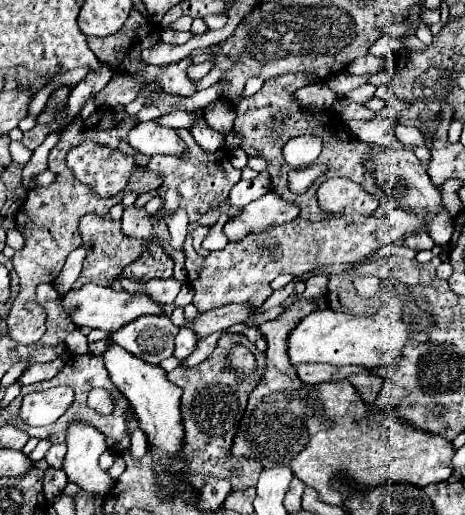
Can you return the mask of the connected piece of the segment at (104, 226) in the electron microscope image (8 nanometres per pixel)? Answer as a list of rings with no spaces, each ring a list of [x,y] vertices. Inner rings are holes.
[[[87,213],[81,223],[79,223],[79,233],[83,239],[83,247],[87,251],[85,261],[83,261],[83,271],[79,275],[79,279],[73,283],[73,289],[79,289],[87,283],[95,283],[95,285],[111,285],[111,279],[115,275],[119,275],[123,271],[123,267],[127,267],[129,263],[133,263],[135,259],[141,257],[141,253],[145,251],[145,247],[149,245],[149,239],[135,239],[135,237],[127,237],[121,231],[121,221],[113,221],[111,215],[99,217],[95,213]]]

